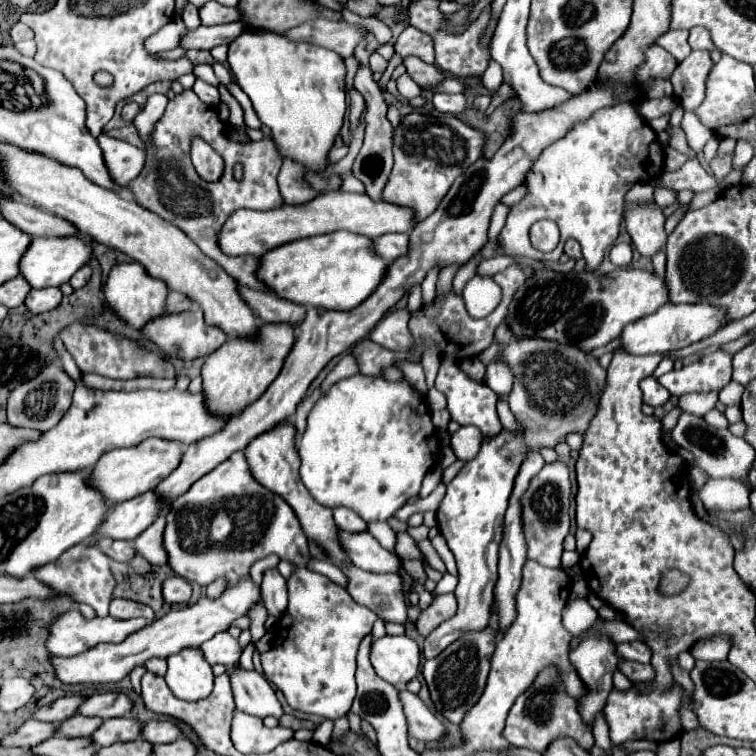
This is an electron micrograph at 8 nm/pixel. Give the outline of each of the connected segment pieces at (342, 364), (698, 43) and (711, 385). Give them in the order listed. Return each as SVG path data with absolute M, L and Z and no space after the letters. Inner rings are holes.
M347 353L335 367L333 367L333 371L325 377L325 381L321 383L321 389L323 389L323 393L333 385L333 383L337 383L339 379L345 379L345 377L351 377L351 375L355 375L359 371L359 367L357 367L357 357L355 355L351 355L351 353Z
M693 27L689 31L689 45L691 49L709 49L709 51L715 49L709 39L709 31L705 27Z
M713 351L701 357L697 363L659 377L659 383L675 397L685 393L719 393L731 383L731 355Z

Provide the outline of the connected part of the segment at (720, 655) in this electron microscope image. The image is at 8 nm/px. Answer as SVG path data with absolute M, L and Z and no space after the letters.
M725 637L719 639L703 639L695 643L691 655L695 661L725 661L729 651L729 641Z

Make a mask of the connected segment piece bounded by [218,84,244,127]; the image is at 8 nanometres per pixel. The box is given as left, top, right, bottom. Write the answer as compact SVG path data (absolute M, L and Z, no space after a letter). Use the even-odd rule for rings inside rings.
M223 85L218 86L220 92L221 102L228 105L230 109L229 122L235 127L241 127L244 125L244 111L237 102L237 100L229 93L227 88Z

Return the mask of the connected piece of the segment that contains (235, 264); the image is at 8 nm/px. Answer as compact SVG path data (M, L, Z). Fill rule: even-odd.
M183 89L183 93L175 95L167 103L167 109L159 123L155 125L153 143L147 147L147 167L139 179L131 181L135 187L135 199L155 215L179 227L207 257L215 259L239 285L259 289L255 283L255 263L257 257L227 257L219 251L215 243L215 235L219 233L221 223L235 209L275 209L283 205L283 199L277 189L277 173L281 169L277 151L271 139L261 139L255 143L239 143L227 135L227 125L221 121L214 107L205 105L191 89ZM193 135L201 135L225 161L225 173L219 181L207 183L203 181L189 159L189 141ZM273 163L277 163L277 171L273 171ZM235 165L243 165L243 177L237 181L233 177Z

